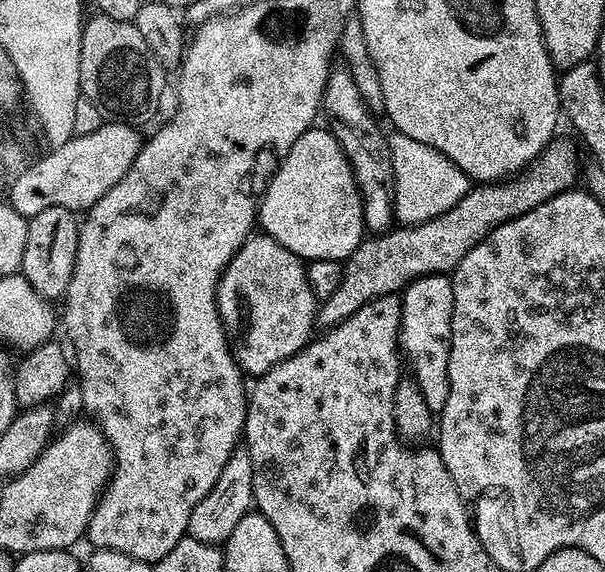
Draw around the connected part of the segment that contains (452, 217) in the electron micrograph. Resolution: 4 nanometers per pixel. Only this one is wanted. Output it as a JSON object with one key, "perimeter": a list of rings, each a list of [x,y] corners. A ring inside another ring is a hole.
{"perimeter":[[[553,138],[516,177],[470,186],[467,194],[454,207],[447,209],[447,213],[426,223],[401,225],[383,235],[362,238],[355,253],[351,253],[349,258],[344,260],[339,289],[335,289],[335,293],[331,293],[331,297],[320,304],[317,323],[325,329],[334,327],[336,323],[342,323],[347,317],[351,317],[351,313],[358,311],[364,303],[369,303],[380,295],[397,295],[404,292],[405,288],[419,277],[452,273],[459,261],[463,261],[463,257],[467,257],[467,253],[475,249],[475,245],[479,245],[479,241],[486,239],[496,227],[543,205],[543,201],[551,201],[551,197],[559,193],[574,190],[583,171],[582,164],[577,164],[578,144],[572,138],[561,138]]]}

